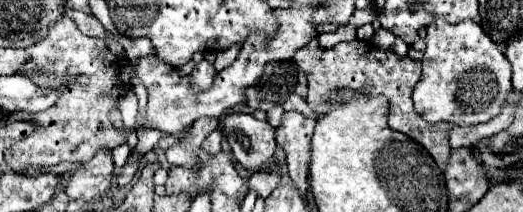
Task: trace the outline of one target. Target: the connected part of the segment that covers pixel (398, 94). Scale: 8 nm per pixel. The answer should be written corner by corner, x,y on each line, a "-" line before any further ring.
311,41
303,49
295,53
295,63
307,73
309,77
309,95
307,103
315,113
327,111
327,101
333,97
339,89
353,89
357,93
377,97
385,95
389,101
389,127
395,131
401,131
421,143
429,155
435,159
435,163
445,169
451,147
449,147
449,131
453,125
447,123
435,123
429,125
415,113
415,107
411,105
411,93
421,77
421,61
411,61
409,57
399,57
393,51
381,51
375,49
371,43
365,41
351,41
351,43
337,43
333,49
321,51
317,47
317,41

